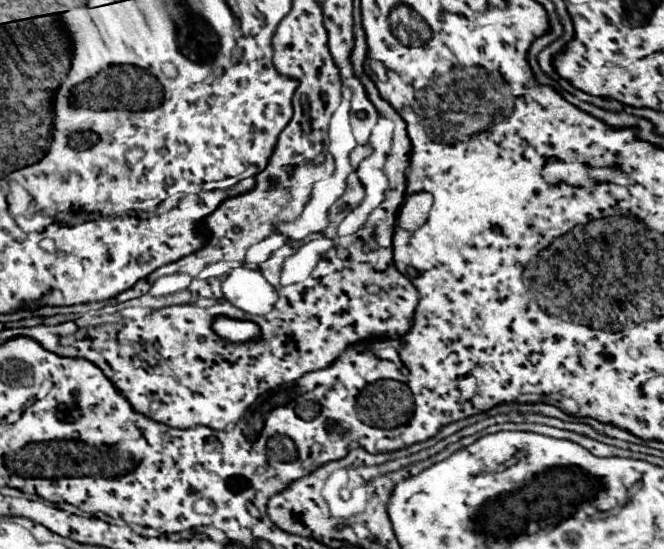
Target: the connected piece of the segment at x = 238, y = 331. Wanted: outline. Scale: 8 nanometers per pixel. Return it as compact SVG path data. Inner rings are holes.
M217 316L213 320L215 334L225 342L251 342L261 336L261 328L251 320L235 320L229 316Z

